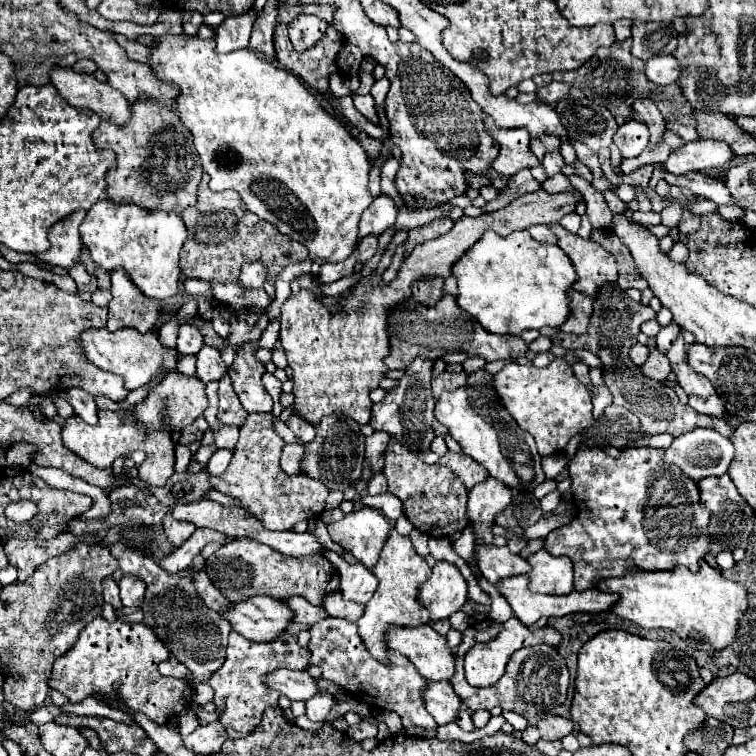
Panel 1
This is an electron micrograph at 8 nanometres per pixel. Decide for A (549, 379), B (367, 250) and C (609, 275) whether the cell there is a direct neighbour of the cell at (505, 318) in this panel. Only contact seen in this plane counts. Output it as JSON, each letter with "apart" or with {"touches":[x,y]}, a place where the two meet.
{"A":"apart","B":"apart","C":{"touches":[570,262]}}

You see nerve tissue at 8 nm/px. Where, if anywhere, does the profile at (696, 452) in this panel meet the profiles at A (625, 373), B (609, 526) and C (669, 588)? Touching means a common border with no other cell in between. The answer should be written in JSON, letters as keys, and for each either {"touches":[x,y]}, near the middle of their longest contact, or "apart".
{"A":{"touches":[704,427]},"B":{"touches":[677,467]},"C":"apart"}

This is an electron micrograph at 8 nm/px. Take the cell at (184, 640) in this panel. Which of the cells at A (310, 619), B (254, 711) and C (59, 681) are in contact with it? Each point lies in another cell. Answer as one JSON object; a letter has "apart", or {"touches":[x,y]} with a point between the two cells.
{"A":"apart","B":{"touches":[224,659]},"C":{"touches":[157,636]}}

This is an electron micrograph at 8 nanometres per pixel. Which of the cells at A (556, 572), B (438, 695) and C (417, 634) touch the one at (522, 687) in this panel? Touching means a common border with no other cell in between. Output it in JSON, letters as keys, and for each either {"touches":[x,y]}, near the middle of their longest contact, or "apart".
{"A":"apart","B":{"touches":[454,691]},"C":{"touches":[454,666]}}

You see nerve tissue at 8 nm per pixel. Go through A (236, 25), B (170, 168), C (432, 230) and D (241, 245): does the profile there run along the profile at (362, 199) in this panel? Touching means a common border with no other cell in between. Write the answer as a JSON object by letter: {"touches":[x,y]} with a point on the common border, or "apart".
{"A":{"touches":[227,52]},"B":{"touches":[192,138]},"C":"apart","D":{"touches":[255,213]}}

